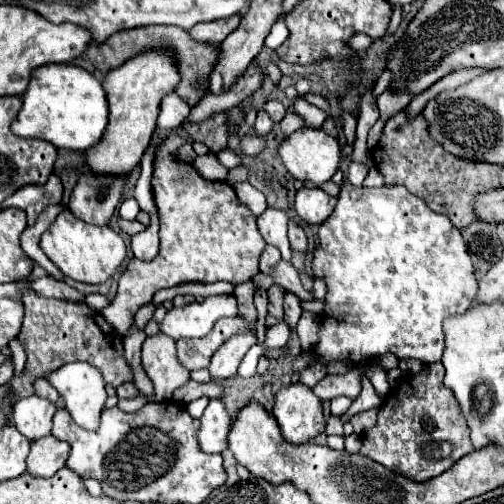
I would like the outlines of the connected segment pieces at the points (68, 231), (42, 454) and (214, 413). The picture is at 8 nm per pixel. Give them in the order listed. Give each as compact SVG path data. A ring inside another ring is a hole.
M64 209L44 231L40 247L64 275L82 283L104 283L126 259L126 243L114 229L110 229L108 225L100 227L84 223L82 219L76 219L68 209Z
M52 435L32 441L30 455L26 459L26 471L34 477L52 477L58 469L66 465L70 447Z
M210 399L204 415L200 417L198 443L204 453L222 453L226 449L226 431L230 429L232 417L218 399Z

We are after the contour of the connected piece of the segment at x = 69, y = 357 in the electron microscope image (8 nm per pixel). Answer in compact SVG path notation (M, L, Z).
M20 279L18 283L22 287L22 301L26 305L26 321L22 323L18 339L24 345L28 361L26 371L10 381L16 399L34 393L34 377L44 377L46 371L54 371L62 367L62 363L70 361L84 361L92 367L98 367L106 383L112 387L118 387L124 381L132 381L132 371L122 353L122 337L102 319L98 311L90 309L86 303L42 297L30 289L28 279Z

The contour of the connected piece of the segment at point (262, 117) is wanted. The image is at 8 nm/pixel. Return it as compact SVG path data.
M258 111L258 119L256 119L256 133L258 135L268 135L270 131L272 131L272 127L274 127L274 123L272 123L272 119L266 115L266 113L262 113L262 111Z

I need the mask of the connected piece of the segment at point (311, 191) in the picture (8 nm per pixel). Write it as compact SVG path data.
M302 187L296 193L294 207L302 221L306 221L310 225L320 225L332 215L332 211L336 207L336 197L330 197L328 193L324 193L318 187Z

